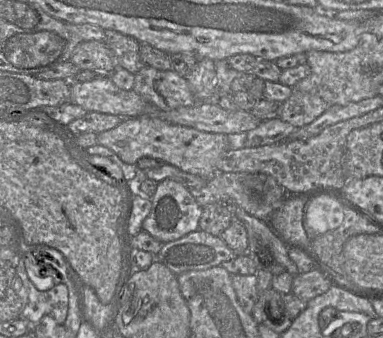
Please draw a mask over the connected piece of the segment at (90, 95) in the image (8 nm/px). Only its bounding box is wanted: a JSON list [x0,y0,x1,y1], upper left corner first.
[70,76,148,118]

